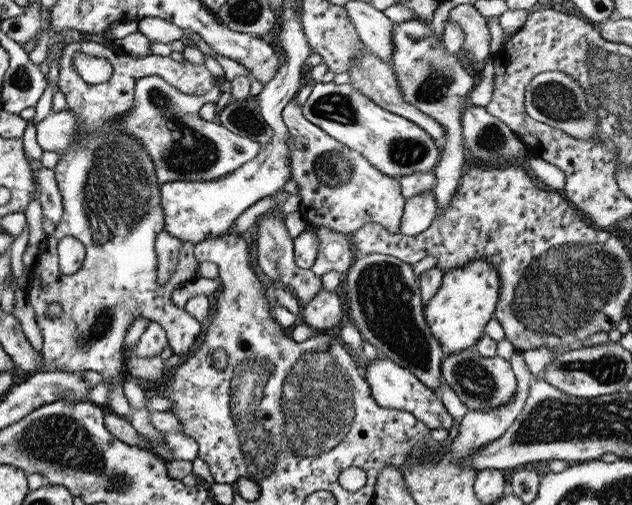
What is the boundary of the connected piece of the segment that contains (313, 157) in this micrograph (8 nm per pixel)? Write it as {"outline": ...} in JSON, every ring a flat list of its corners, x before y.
{"outline":[[295,97,291,98,287,105,281,110,281,119,286,125,289,141,289,179,297,184,297,193,300,197,300,207,298,211,302,219,307,224,327,226,333,232,342,234,352,234,359,227,366,223,379,223,385,227,389,233,399,233,399,221,402,215,405,201,401,197,399,185,396,178,377,171,364,157,361,157,357,151,345,147,343,143,335,141,325,131,309,123,301,115,300,105,295,102]]}

